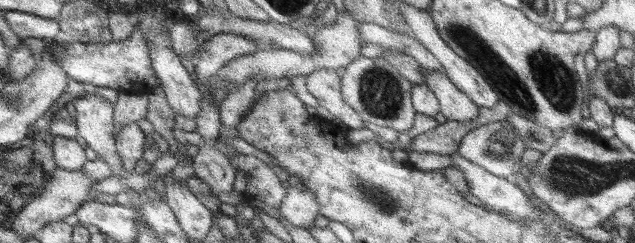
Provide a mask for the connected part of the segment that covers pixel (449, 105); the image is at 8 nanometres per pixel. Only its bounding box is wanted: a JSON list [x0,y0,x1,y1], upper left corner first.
[421,69,478,122]

